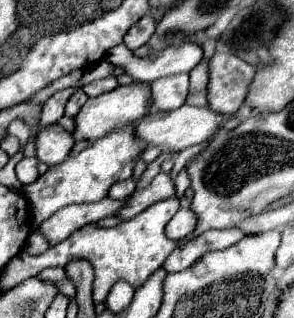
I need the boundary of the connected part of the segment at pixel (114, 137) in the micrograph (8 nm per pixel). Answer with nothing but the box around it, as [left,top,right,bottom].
[21,126,141,228]

